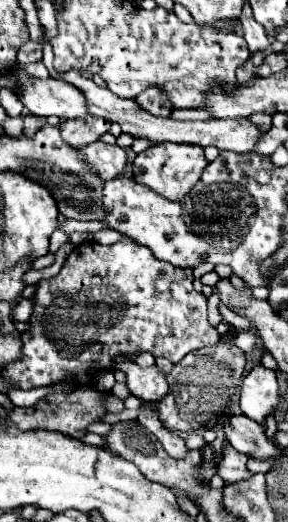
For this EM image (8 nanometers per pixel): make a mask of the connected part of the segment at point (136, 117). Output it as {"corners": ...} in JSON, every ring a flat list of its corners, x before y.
{"corners":[[77,70,59,72,59,78,63,82,71,82,77,90,83,90,83,96,87,98,87,110,91,110,93,116,103,116,103,118,117,122,121,126,121,130,133,138,143,138,153,144,177,142,177,144,197,144,201,148,215,146,219,150,231,150,231,152,251,152,253,146,257,144,259,130,249,118,223,118,223,120,213,118,213,120,203,120,203,122,199,122,199,120,183,122,183,120,173,120,173,118,161,118,161,116,149,114,145,108,139,108,139,104,135,100,119,98,109,88,97,86,93,80,83,78]]}

